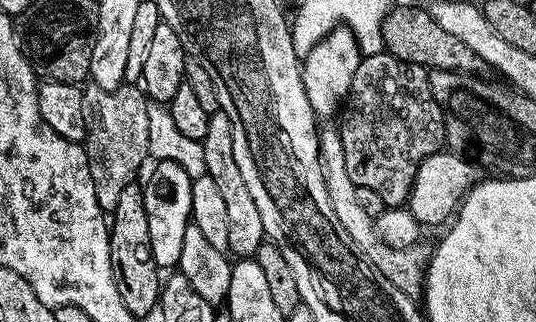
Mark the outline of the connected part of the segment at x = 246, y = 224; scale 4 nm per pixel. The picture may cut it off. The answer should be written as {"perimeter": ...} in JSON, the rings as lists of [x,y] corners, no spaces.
{"perimeter":[[[221,110],[210,112],[210,116],[209,133],[205,133],[201,142],[205,153],[206,175],[213,177],[221,198],[225,200],[225,210],[229,217],[227,251],[235,257],[251,257],[265,241],[261,213],[257,213],[257,201],[253,201],[249,194],[249,189],[241,178],[241,169],[237,169],[237,160],[233,157],[233,121]]]}

